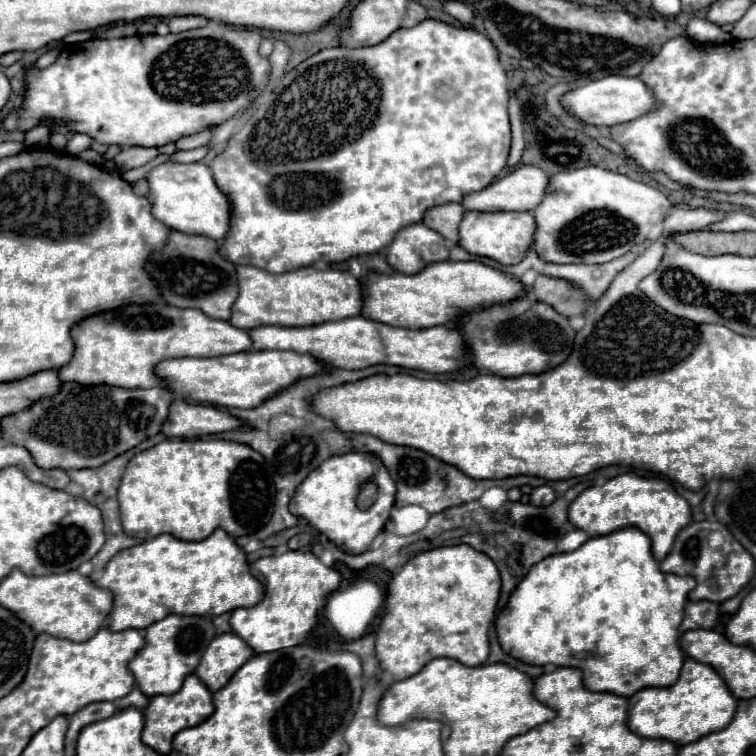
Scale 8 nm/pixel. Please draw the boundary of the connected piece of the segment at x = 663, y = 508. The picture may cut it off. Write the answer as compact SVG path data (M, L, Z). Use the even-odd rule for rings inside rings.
M625 473L609 479L601 487L589 487L579 493L577 499L569 505L569 521L591 537L607 535L625 527L637 527L651 537L653 557L663 561L663 557L671 551L675 535L691 521L691 509L671 483L659 477L647 479L641 475Z

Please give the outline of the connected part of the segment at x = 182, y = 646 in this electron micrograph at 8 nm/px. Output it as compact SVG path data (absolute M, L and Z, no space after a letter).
M167 615L165 619L153 623L145 629L145 647L129 661L129 669L137 681L137 687L147 695L169 695L177 693L187 675L195 671L203 649L215 637L215 627L211 617L187 617L187 615Z

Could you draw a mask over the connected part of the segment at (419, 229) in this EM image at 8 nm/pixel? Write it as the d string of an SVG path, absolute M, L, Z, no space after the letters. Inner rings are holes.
M423 223L401 229L387 247L387 261L399 273L419 273L427 261L447 261L445 239Z

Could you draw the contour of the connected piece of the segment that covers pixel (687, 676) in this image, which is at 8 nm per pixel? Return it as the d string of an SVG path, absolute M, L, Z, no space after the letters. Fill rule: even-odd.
M685 659L681 675L671 687L647 687L629 697L627 725L633 733L647 739L667 739L675 747L689 745L707 733L715 733L729 725L735 715L737 699L727 689L725 681L705 663Z

